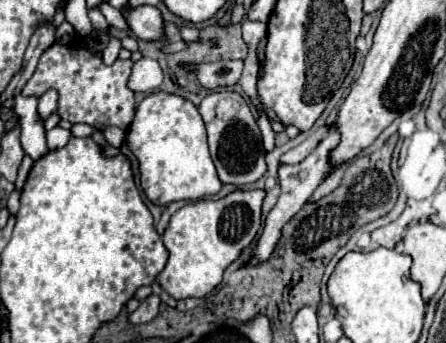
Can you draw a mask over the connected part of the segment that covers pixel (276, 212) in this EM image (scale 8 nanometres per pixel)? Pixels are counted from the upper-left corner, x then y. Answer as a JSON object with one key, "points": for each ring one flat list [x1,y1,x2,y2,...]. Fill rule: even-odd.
{"points":[[332,126,330,132,328,132,328,136,310,152,310,156,302,164,294,164,294,166,280,164,280,168,278,168,278,180,280,180,280,186,282,186,282,194,280,194,276,206,272,208,272,212,268,214,266,224,264,224,264,232,262,232,260,240,258,240,258,248,254,252,254,258,258,262,264,262,272,254,276,242,280,240,280,232,282,232,284,224,306,204,306,200,320,186,320,182,330,174,330,168,332,168,332,164,330,164,330,152,332,152,332,148,336,148,336,144,340,144,340,132]]}

